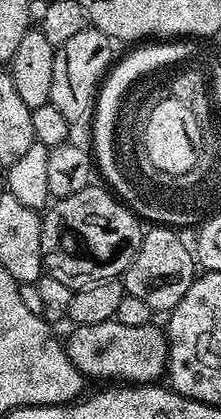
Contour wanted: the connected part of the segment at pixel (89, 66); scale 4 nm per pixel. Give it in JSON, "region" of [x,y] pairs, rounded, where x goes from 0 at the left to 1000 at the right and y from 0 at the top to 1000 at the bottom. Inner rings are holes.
{"region":[[[421,64],[371,69],[348,84],[326,84],[308,103],[258,110],[235,150],[226,248],[290,274],[290,284],[353,294],[430,267],[443,215],[520,143],[511,112],[502,91]]]}

